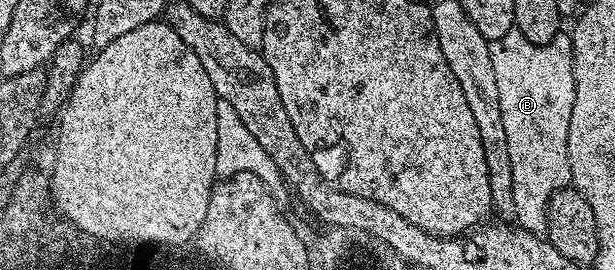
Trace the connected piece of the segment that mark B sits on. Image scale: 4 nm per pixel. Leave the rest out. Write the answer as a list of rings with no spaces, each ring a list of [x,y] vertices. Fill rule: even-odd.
[[[514,30],[502,36],[500,40],[490,41],[490,46],[493,74],[497,74],[497,95],[501,98],[501,118],[505,122],[505,138],[509,142],[509,162],[515,203],[513,216],[518,227],[526,232],[543,234],[547,230],[547,204],[551,201],[551,195],[571,184],[569,118],[573,115],[575,101],[571,37],[566,31],[561,30],[553,38],[553,42],[545,45],[547,64],[539,60],[540,49]]]

